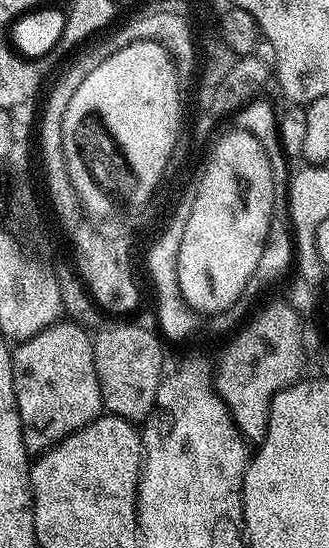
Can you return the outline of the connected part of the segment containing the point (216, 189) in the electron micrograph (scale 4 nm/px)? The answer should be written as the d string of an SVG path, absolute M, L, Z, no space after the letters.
M249 130L230 132L218 140L218 145L210 152L210 161L204 165L199 178L199 190L193 193L192 205L189 205L190 225L181 239L182 289L190 296L187 309L203 312L213 317L217 313L233 309L233 304L249 289L250 279L266 249L270 238L270 219L272 218L272 166L264 146Z

